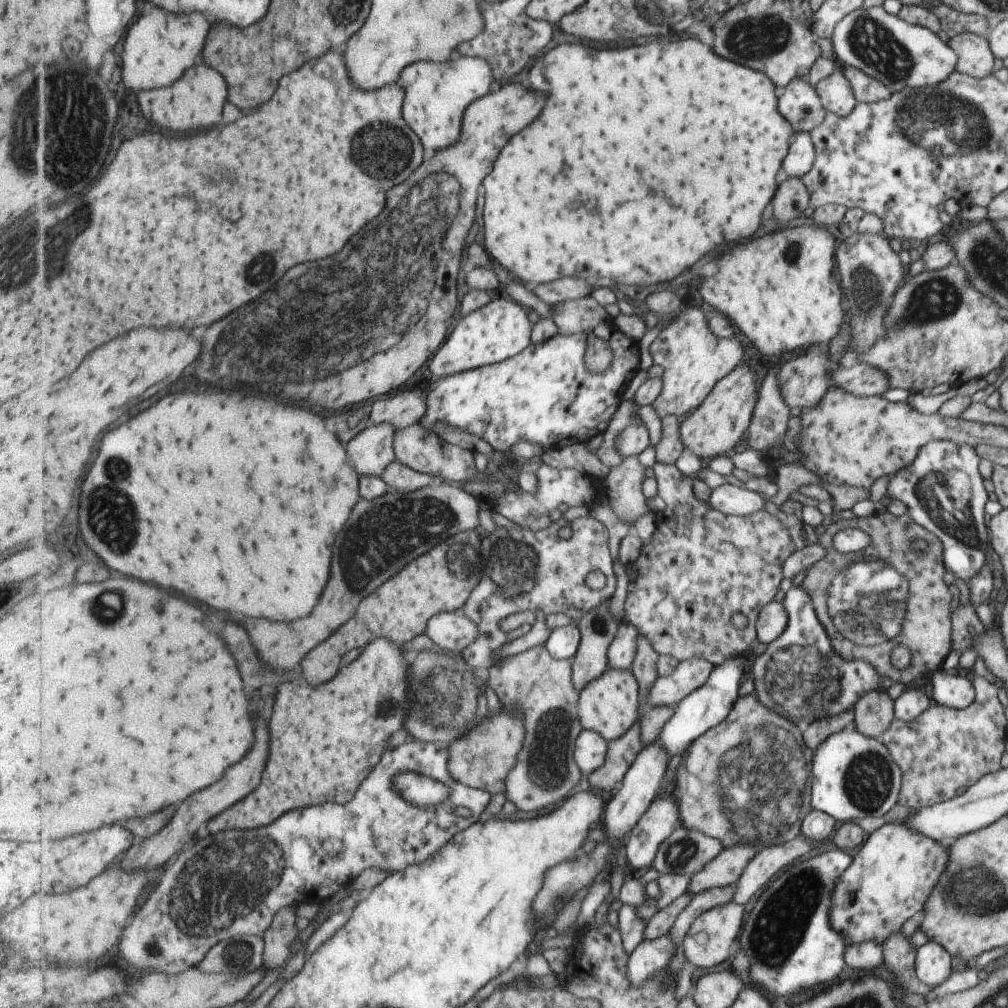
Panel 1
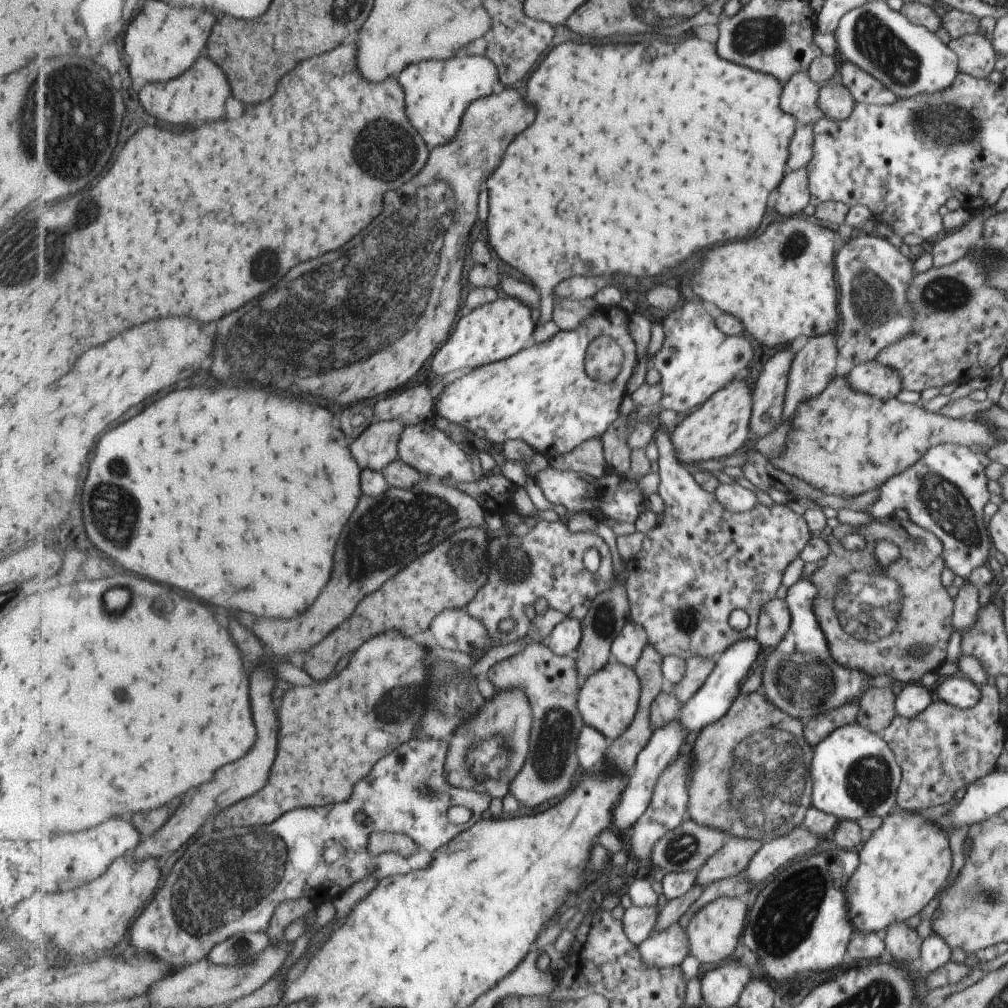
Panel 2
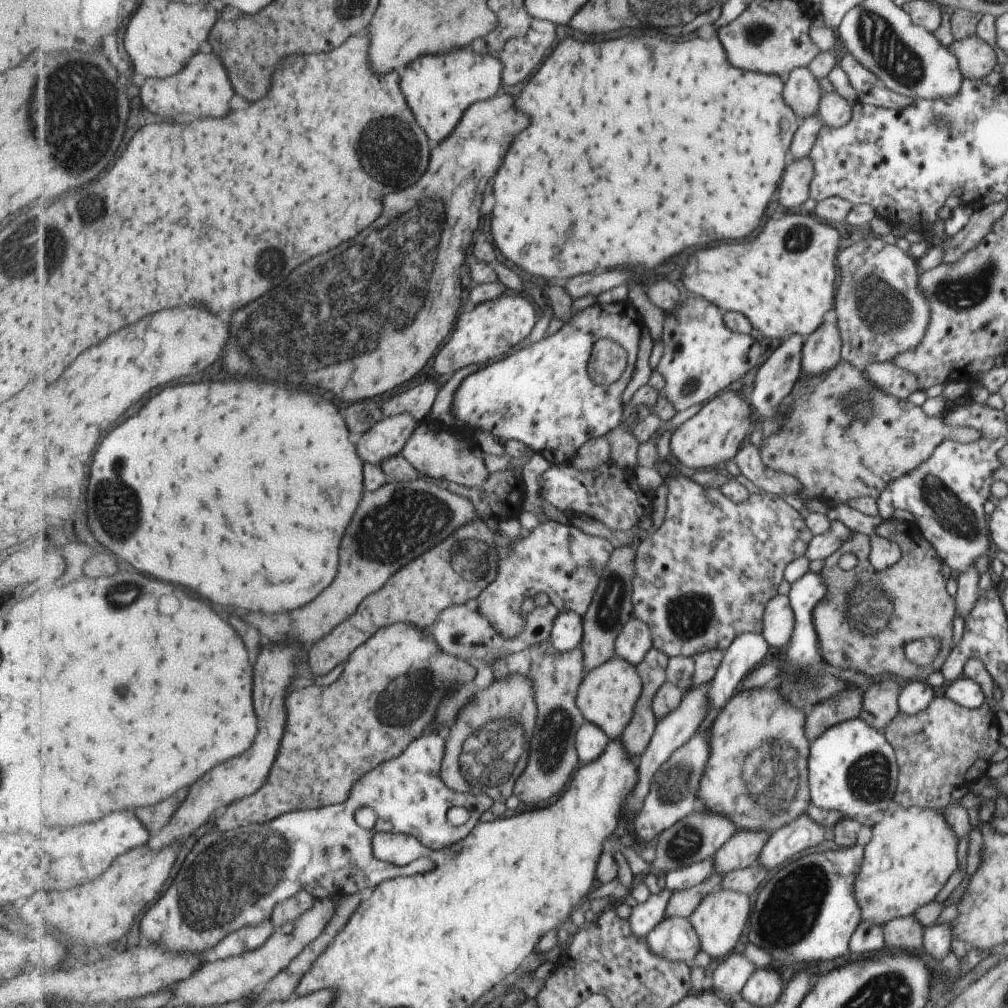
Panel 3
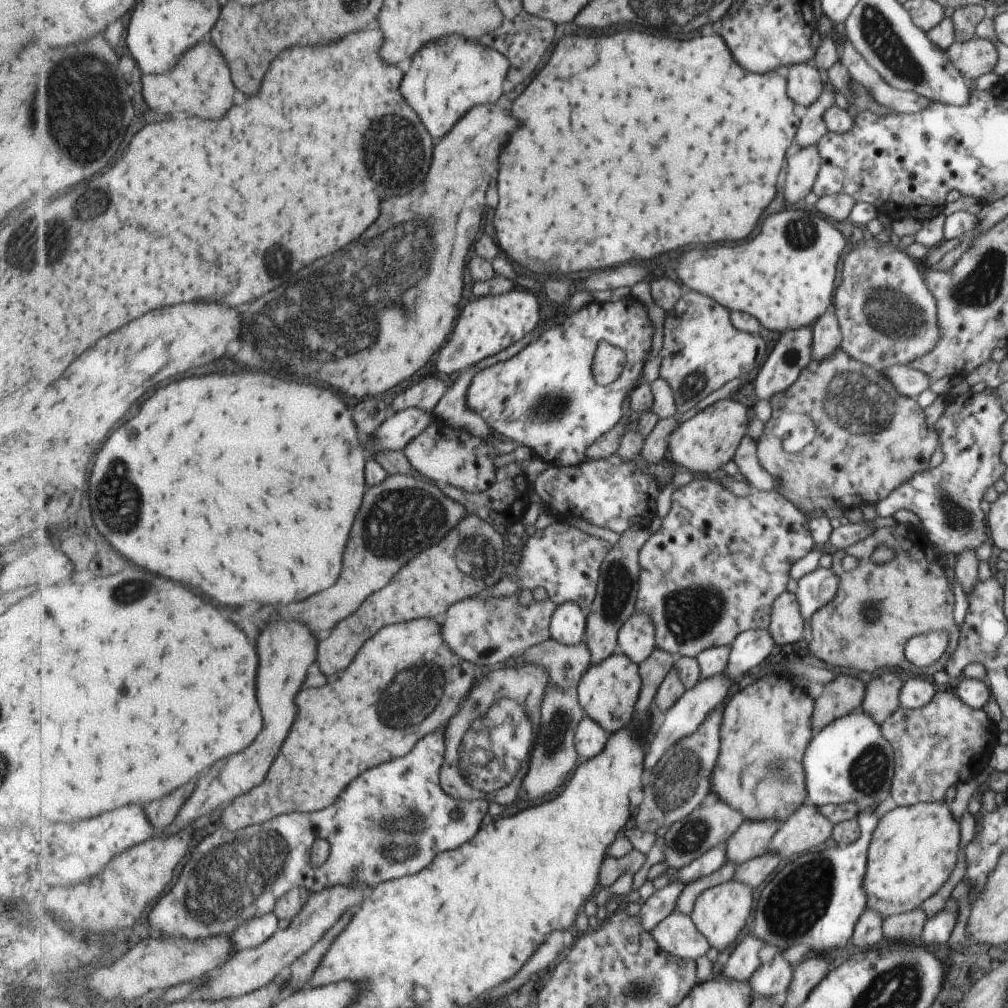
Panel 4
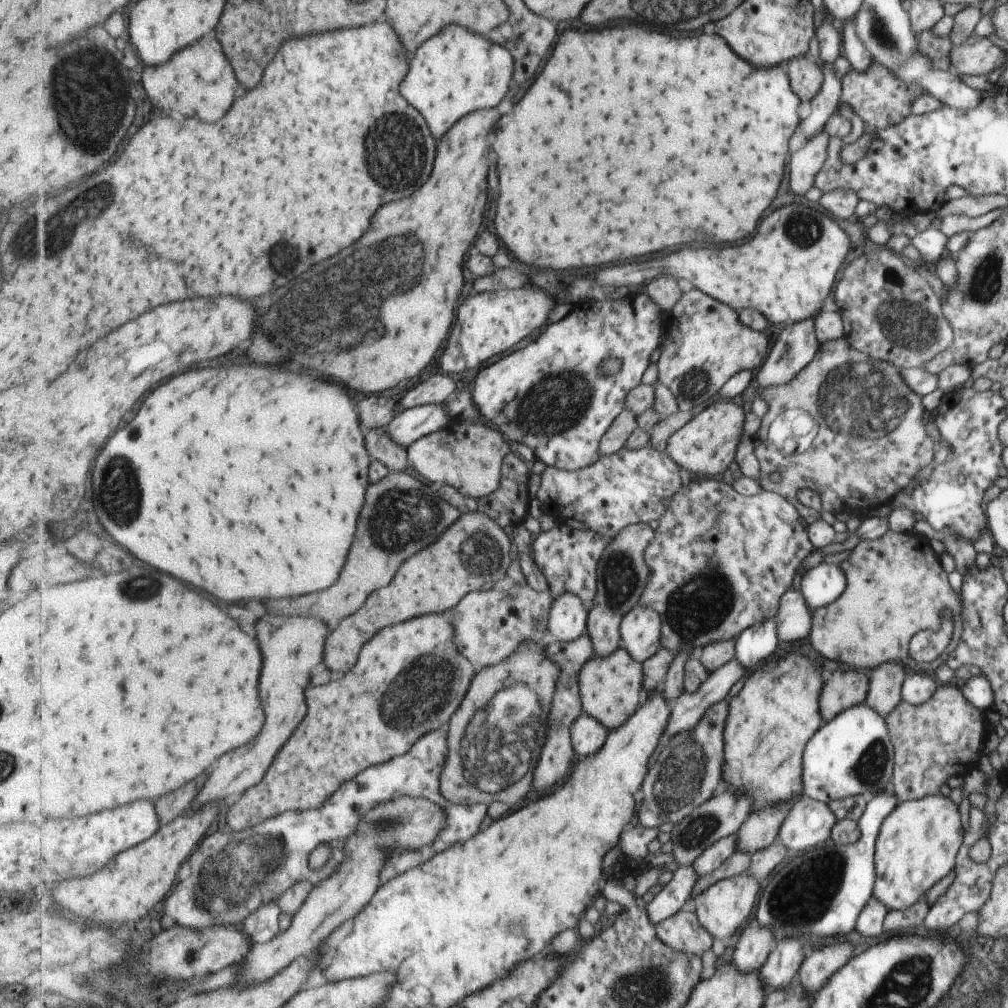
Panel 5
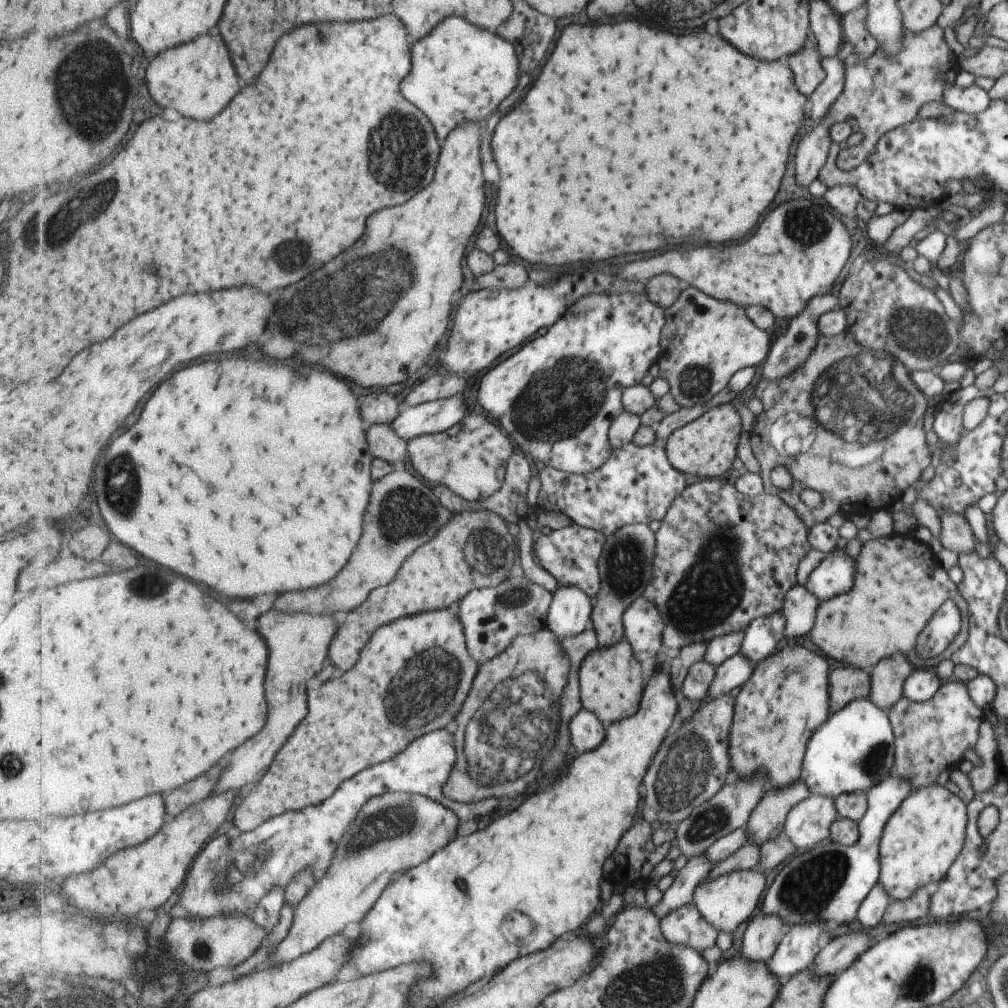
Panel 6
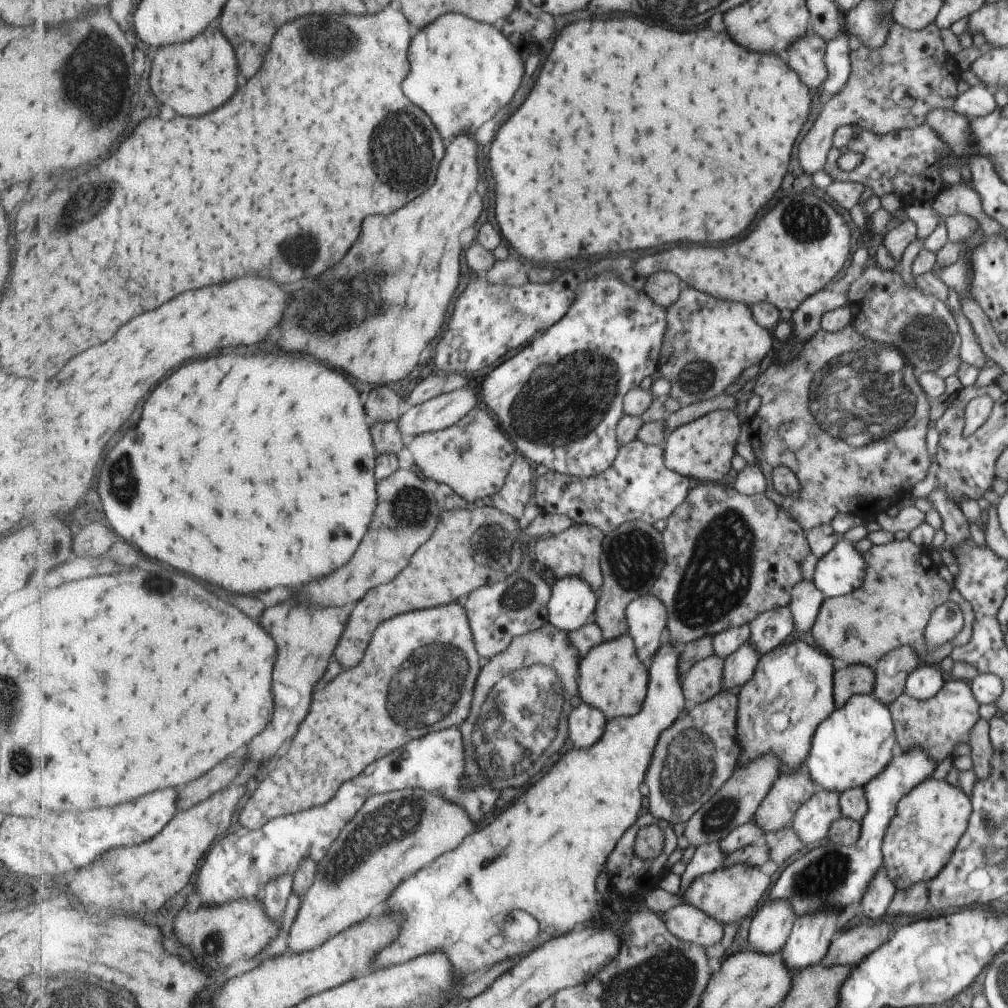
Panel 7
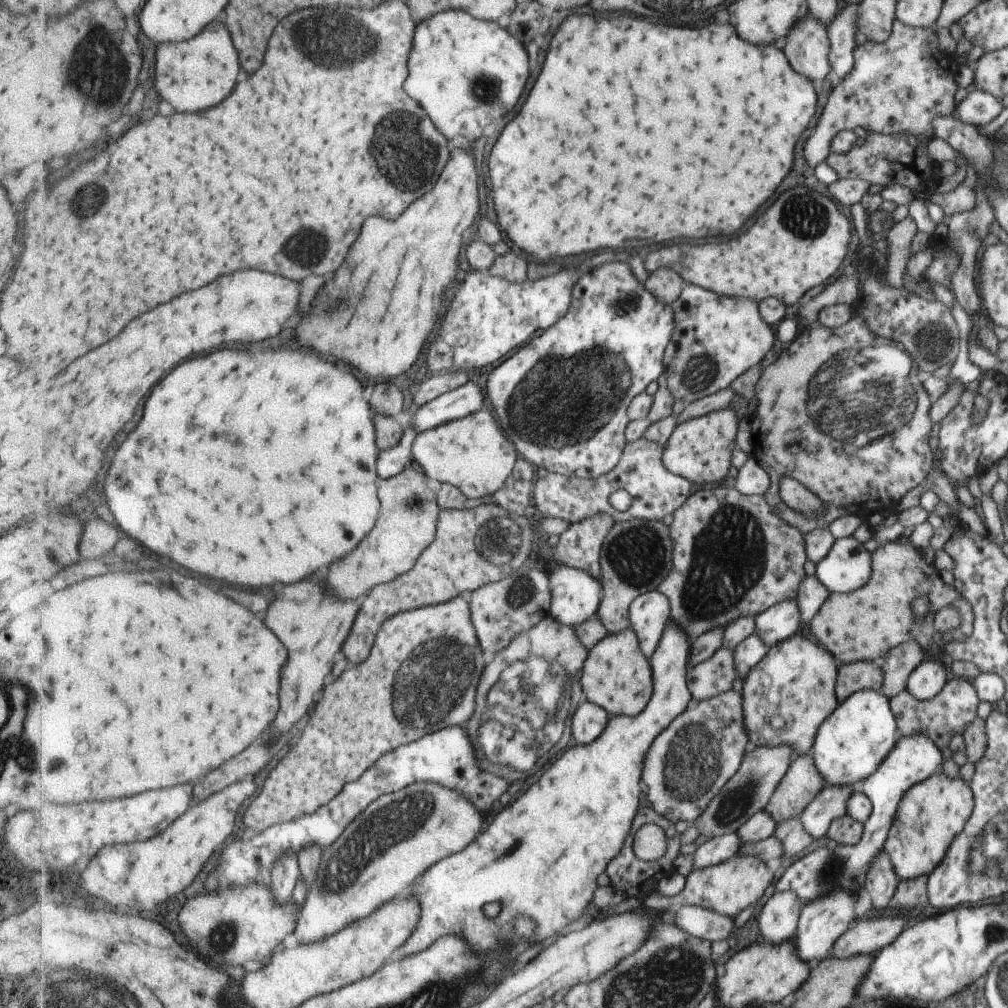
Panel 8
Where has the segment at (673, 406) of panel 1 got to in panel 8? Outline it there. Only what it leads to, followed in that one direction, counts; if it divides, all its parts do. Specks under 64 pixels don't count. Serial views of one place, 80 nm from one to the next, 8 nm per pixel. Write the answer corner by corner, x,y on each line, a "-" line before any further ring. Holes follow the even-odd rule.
688,283
673,304
677,332
665,350
670,389
686,404
727,388
749,366
758,364
773,346
773,332
761,320
755,302
747,297
726,297

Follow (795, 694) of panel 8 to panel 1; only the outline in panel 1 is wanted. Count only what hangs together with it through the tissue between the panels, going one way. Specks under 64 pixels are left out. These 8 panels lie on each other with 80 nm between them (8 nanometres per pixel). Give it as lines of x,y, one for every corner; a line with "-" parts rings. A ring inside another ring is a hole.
752,693
744,697
737,697
728,715
714,727
703,731
701,736
695,739
695,742
685,752
685,757
677,768
675,790
673,791
680,798
681,824
685,825
689,830
693,829
710,837
720,839
724,847
749,845
755,847
757,851
763,850
766,846
775,846
785,841
792,841
793,837
801,837
801,822
814,809
811,797
813,752
809,750
808,743
805,742
803,731
801,725
796,722
791,722
776,712
769,711
768,707
764,707

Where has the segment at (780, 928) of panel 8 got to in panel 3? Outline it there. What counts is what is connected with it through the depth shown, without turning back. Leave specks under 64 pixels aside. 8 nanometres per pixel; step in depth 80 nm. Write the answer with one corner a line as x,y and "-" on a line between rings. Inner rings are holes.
743,952
733,953
715,968
711,978
705,980
705,986
723,1002
733,1002
754,970
753,962

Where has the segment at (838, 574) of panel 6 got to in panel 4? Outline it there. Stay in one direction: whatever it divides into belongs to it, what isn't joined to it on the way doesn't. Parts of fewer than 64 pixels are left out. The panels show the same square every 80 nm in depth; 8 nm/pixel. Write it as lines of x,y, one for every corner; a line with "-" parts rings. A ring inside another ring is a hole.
817,567
796,580
794,597
804,622
804,638
808,639
809,620
813,613
827,605
837,594
840,578
830,569

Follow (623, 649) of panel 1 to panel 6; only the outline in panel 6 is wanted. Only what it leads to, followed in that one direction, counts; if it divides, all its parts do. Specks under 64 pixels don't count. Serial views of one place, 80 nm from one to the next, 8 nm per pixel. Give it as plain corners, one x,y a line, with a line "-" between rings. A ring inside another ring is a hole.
639,597
625,611
624,627
636,657
648,672
653,671
664,644
665,621
660,608
648,598

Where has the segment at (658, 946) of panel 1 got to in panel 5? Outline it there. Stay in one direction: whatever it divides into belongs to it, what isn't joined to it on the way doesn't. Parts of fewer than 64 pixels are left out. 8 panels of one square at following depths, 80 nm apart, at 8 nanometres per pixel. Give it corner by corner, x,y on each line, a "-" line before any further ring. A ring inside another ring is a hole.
691,905
657,925
659,938
677,950
701,956
711,948
712,936
701,926
696,909

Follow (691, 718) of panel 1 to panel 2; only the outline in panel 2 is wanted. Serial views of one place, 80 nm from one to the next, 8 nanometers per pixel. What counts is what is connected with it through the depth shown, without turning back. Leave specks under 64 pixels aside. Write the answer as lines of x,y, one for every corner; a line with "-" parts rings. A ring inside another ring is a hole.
743,640
743,642
733,642
733,646
729,646
724,653
717,656
714,668
703,682
699,692
683,704
678,719
683,730
685,730
685,734
688,735
690,732
693,734
693,732
699,732
699,730
701,732
705,726
713,724
715,720
719,720
721,716
725,715
725,712
729,710
729,706
739,694
741,680
744,676
747,676
753,662
757,660
759,648
762,647
755,640

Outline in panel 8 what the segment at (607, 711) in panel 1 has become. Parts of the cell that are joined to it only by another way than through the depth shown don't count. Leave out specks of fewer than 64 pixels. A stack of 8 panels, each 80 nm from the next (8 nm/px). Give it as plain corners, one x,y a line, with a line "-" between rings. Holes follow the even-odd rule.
632,626
623,632
609,634
590,650
581,682
588,700
606,708
611,716
639,716
647,708
655,689
652,663

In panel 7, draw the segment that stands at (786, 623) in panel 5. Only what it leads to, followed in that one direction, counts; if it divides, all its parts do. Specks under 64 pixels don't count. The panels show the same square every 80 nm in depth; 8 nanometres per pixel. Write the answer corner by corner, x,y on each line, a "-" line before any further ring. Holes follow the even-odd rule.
801,579
801,582
793,588
791,600
787,604
795,630
810,630
824,598
824,594
812,583
812,580

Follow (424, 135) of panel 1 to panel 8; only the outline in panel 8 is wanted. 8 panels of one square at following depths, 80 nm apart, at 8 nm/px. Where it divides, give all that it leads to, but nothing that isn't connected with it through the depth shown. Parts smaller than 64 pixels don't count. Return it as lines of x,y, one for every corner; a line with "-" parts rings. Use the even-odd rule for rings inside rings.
461,9
443,11
417,23
408,67
409,82
405,82
405,90
429,110
433,122
437,122
437,128
449,140
457,136
479,140
491,122
509,114
517,106
531,76
530,52
523,46
521,38
496,21
478,19

